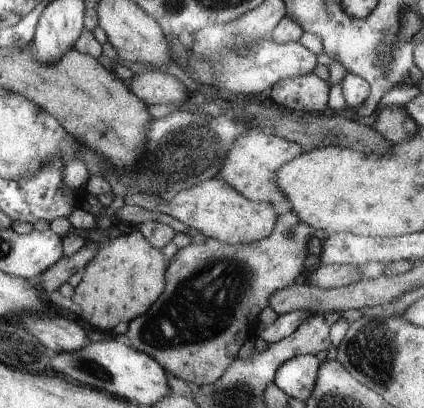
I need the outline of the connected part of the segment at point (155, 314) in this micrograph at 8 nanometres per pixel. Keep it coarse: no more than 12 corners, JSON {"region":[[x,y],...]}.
{"region":[[315,228],[190,243],[126,344],[216,382],[269,298],[303,281]]}

